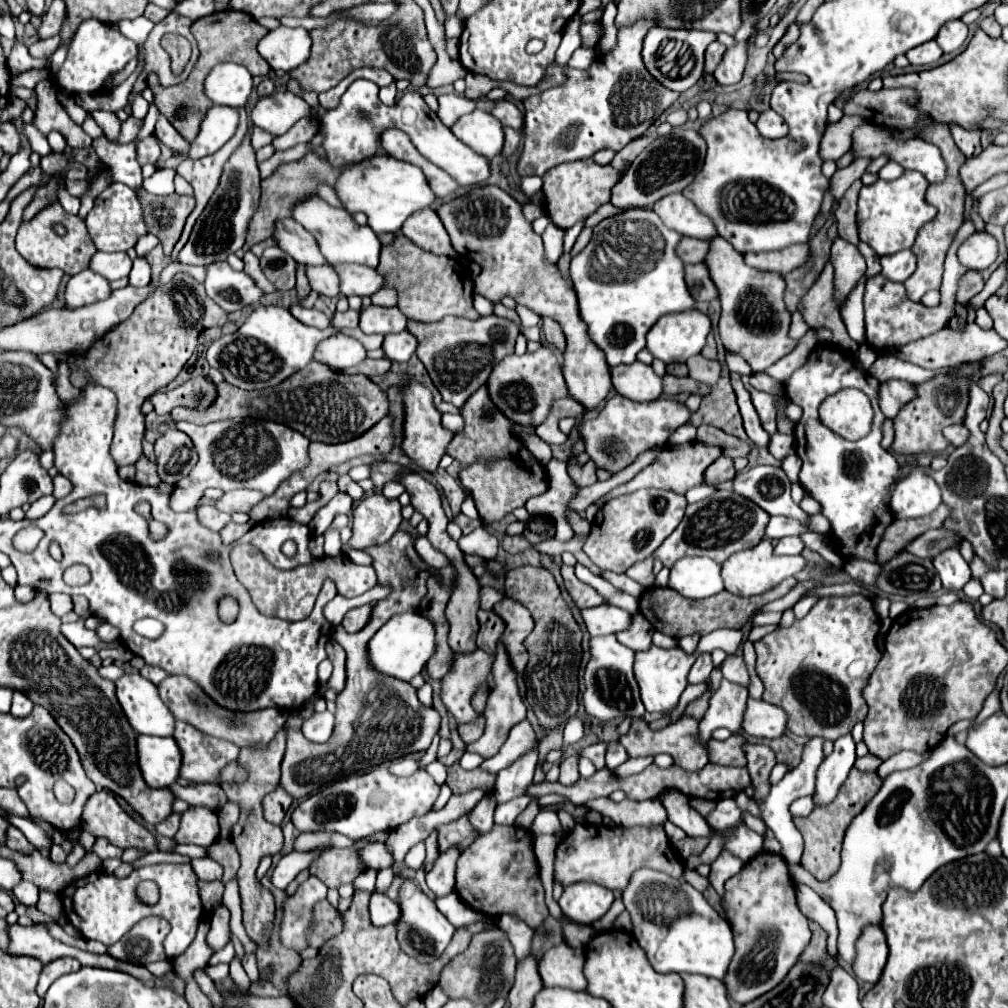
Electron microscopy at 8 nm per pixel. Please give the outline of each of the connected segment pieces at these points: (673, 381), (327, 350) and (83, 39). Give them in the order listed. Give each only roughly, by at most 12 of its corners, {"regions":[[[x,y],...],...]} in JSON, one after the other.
{"regions":[[[662,376],[666,396],[678,392],[706,396],[710,386],[692,378]],[[344,334],[318,344],[314,360],[332,370],[366,358],[364,346]],[[96,20],[80,24],[54,82],[104,90],[136,44]]]}

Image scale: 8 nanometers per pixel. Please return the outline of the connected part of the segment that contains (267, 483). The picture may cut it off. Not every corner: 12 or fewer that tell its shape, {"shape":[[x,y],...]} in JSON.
{"shape":[[270,420],[178,422],[198,452],[170,508],[206,488],[270,496],[310,440]]}

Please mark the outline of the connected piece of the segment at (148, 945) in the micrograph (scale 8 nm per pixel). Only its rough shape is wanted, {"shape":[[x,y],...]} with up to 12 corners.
{"shape":[[164,918],[140,920],[108,954],[146,966],[164,960]]}

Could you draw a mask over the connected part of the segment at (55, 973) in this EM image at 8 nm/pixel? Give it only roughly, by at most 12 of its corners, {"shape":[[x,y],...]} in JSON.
{"shape":[[56,958],[40,972],[36,994],[44,998],[56,978],[80,968],[74,958]]}

